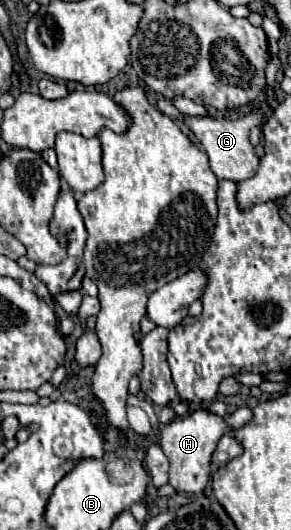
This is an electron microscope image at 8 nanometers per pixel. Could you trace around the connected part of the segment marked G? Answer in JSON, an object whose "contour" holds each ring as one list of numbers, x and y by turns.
{"contour":[[258,113,248,115,248,117,240,117,236,121,226,121,226,119,212,119,212,117,190,117,186,115,186,125,190,127,190,131,198,137,198,141,202,143,204,151,210,157,210,169,214,171,214,175,218,179,230,179,234,183,248,179,256,173,258,167,258,155,254,153,252,143,248,141,250,129,254,125,260,125,262,119]]}

